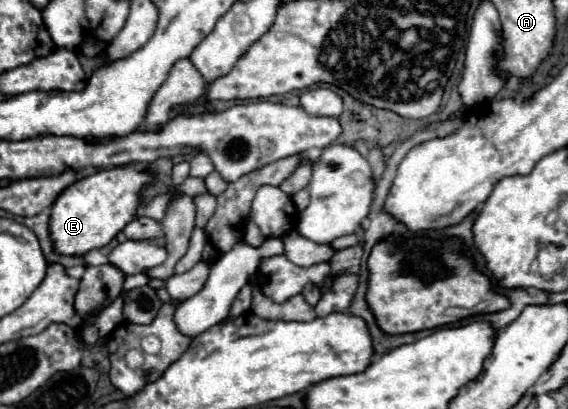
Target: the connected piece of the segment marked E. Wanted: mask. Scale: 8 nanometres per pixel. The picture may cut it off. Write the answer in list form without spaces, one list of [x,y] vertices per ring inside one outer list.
[[[134,166],[100,170],[76,180],[56,198],[52,206],[48,230],[54,252],[60,256],[82,256],[106,246],[136,216],[142,186],[152,180],[154,174],[150,170],[138,170]]]

